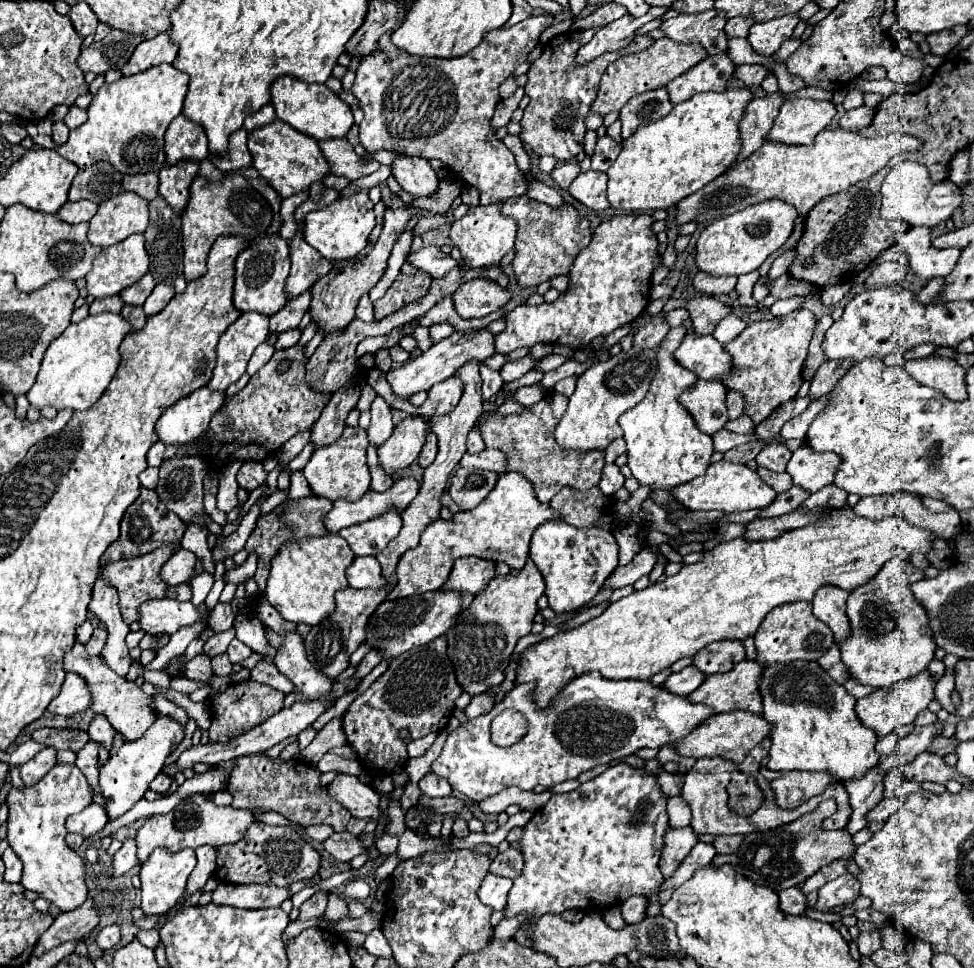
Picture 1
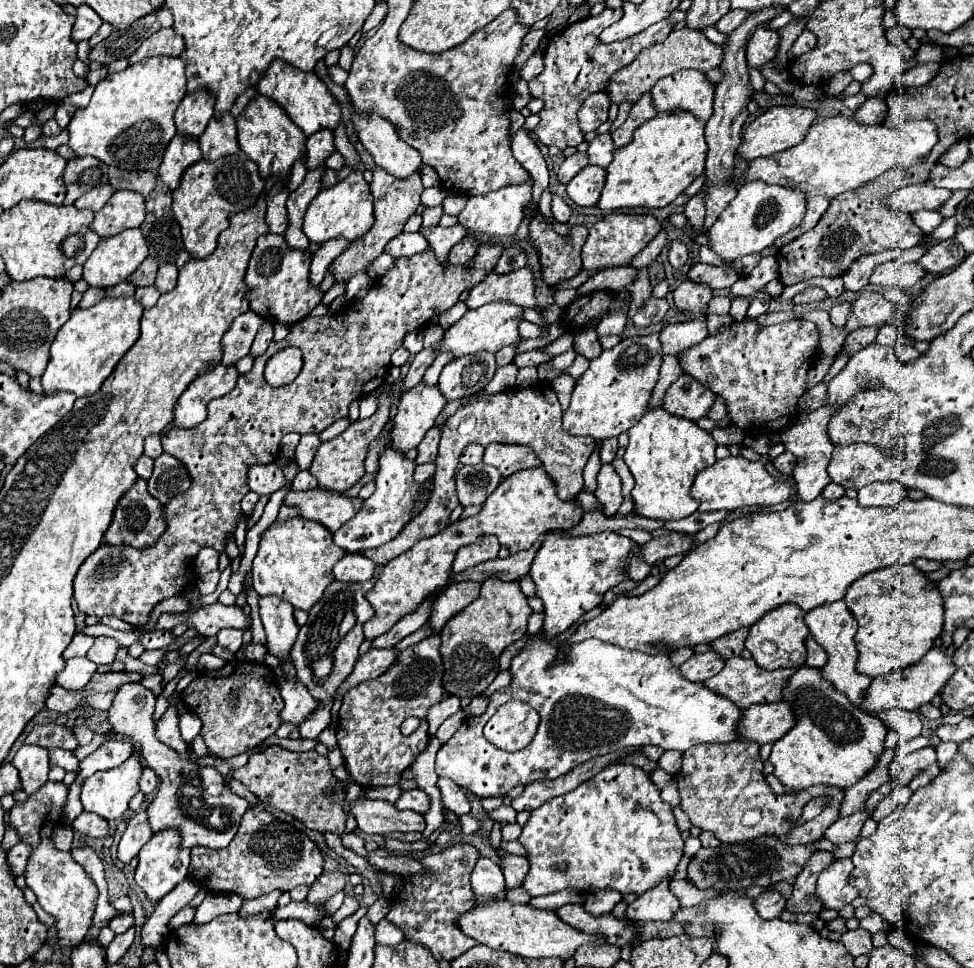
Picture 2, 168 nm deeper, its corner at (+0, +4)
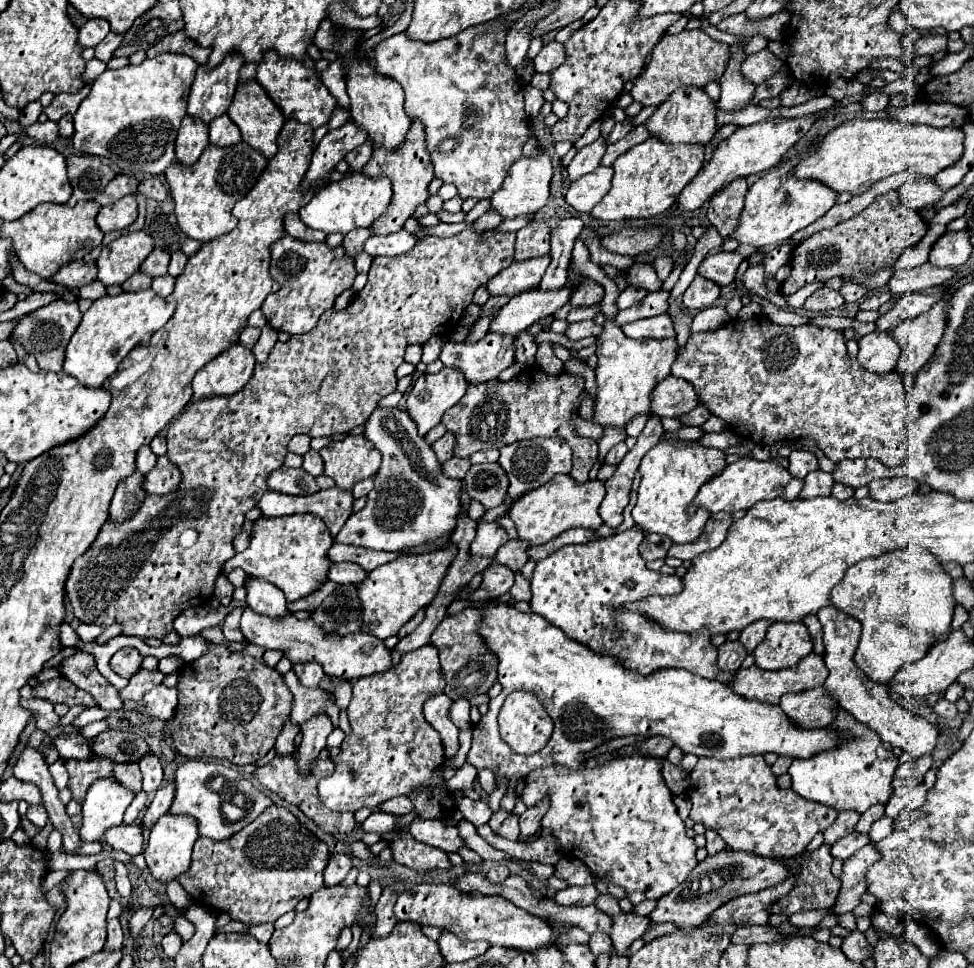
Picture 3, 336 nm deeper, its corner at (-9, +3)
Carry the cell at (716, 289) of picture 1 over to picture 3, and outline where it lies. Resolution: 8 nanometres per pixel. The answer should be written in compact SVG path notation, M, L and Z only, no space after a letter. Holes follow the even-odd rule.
M718 251L718 253L710 253L698 267L698 275L718 283L720 287L730 285L736 277L738 265L744 261L742 255L738 255L736 251L728 253L728 251Z

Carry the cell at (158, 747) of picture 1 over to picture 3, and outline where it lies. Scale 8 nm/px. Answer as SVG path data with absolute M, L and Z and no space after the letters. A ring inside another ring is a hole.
M114 779L96 781L86 795L82 805L82 827L80 839L82 841L98 841L104 849L108 849L104 841L104 831L122 823L122 815L126 807L132 803L134 795L124 789L122 783Z

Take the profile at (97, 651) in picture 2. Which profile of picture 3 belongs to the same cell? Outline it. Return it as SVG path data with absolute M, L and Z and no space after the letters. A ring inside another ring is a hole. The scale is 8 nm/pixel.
M124 647L124 649L120 649L118 653L114 653L110 665L112 665L112 669L114 669L120 677L130 679L130 677L136 675L136 671L140 671L142 659L144 659L144 657L140 655L138 649L134 649L134 647Z

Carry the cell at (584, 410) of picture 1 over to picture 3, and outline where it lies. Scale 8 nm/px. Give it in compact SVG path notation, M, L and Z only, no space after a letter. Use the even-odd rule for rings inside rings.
M576 239L574 251L572 251L572 259L570 259L570 267L574 273L582 273L588 275L590 279L594 279L596 283L600 283L606 289L606 295L600 303L602 315L606 317L604 321L604 329L598 335L598 349L596 349L596 357L598 357L598 367L596 367L596 383L598 383L598 399L594 403L594 423L600 423L602 427L612 425L612 427L626 427L632 417L636 417L638 413L650 413L650 395L654 391L654 387L666 379L670 375L670 367L676 361L676 337L668 337L668 339L628 339L622 329L614 323L614 317L618 313L616 307L616 299L618 299L618 287L616 283L606 277L606 273L590 261L590 253L586 249L586 245Z

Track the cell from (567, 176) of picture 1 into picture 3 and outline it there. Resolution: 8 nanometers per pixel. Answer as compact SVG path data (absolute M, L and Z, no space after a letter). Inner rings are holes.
M598 137L594 143L580 149L578 155L572 159L572 163L568 165L570 181L576 181L578 177L582 177L586 173L592 173L600 165L600 159L602 159L604 151L606 151L606 137Z

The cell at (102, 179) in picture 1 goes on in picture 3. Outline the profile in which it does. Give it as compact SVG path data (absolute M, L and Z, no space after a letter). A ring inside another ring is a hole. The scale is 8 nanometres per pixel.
M78 153L66 157L66 169L68 169L70 185L74 189L68 201L70 207L74 207L80 199L96 199L104 191L108 181L114 179L116 175L98 157L88 157Z

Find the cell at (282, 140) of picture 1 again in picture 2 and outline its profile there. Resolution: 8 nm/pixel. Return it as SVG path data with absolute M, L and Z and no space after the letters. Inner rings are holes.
M257 96L251 100L251 108L247 106L245 112L237 118L237 138L239 148L259 166L259 174L263 178L269 176L287 176L297 160L303 160L307 154L305 142L307 136L291 122L291 118L277 106L273 100L265 96Z

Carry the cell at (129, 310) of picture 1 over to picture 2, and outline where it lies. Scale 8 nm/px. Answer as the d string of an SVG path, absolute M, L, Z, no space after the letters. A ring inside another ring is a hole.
M147 286L147 288L137 288L137 292L135 292L135 300L145 308L145 310L149 310L149 308L153 308L155 306L155 302L159 300L159 292L157 292L157 288L155 286Z

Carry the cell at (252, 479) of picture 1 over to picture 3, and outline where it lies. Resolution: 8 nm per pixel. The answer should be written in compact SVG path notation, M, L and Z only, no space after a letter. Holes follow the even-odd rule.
M288 467L276 469L268 477L268 487L284 495L294 495L294 497L312 495L320 491L316 479L310 473L304 473L304 469L288 469Z

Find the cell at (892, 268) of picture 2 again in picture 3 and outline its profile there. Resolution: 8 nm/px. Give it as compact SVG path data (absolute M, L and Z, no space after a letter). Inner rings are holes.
M924 263L916 269L902 269L892 275L888 287L894 295L906 295L910 291L920 291L936 285L944 285L956 275L956 269L940 269L932 263Z

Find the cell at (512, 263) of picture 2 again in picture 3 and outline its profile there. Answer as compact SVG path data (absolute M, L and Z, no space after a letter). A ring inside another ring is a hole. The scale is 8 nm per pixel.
M528 223L516 233L516 261L526 261L532 257L546 255L550 241L550 227L546 223Z

